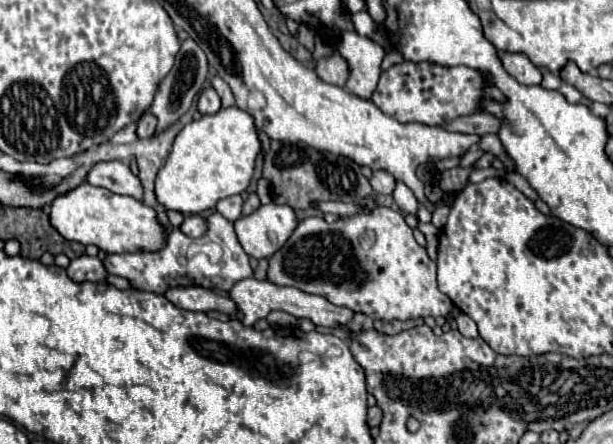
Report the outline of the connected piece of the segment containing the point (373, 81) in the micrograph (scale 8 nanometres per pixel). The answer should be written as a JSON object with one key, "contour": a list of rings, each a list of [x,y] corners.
{"contour":[[[344,32],[338,42],[338,52],[348,60],[350,66],[346,88],[358,98],[370,100],[382,72],[380,64],[386,50],[372,38],[364,38],[356,32]]]}

